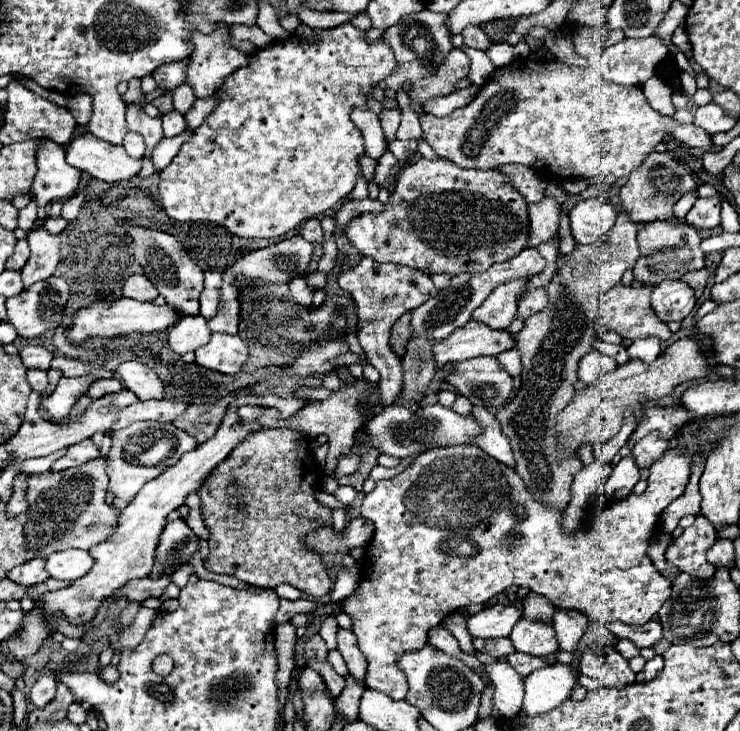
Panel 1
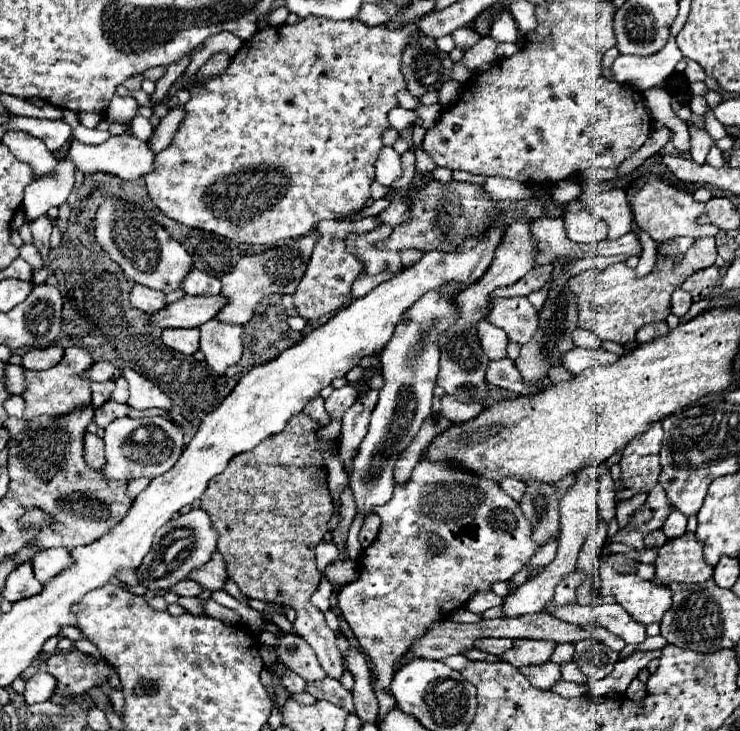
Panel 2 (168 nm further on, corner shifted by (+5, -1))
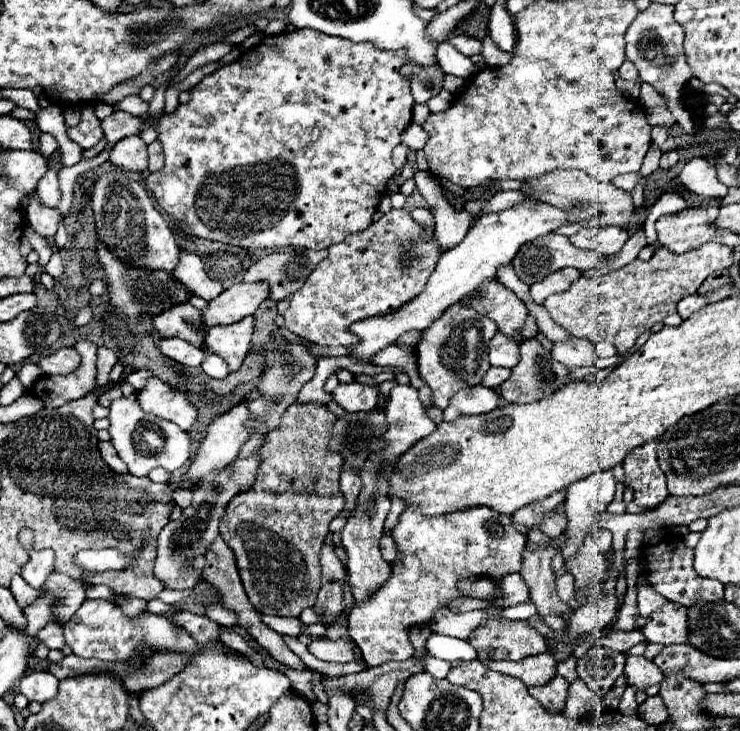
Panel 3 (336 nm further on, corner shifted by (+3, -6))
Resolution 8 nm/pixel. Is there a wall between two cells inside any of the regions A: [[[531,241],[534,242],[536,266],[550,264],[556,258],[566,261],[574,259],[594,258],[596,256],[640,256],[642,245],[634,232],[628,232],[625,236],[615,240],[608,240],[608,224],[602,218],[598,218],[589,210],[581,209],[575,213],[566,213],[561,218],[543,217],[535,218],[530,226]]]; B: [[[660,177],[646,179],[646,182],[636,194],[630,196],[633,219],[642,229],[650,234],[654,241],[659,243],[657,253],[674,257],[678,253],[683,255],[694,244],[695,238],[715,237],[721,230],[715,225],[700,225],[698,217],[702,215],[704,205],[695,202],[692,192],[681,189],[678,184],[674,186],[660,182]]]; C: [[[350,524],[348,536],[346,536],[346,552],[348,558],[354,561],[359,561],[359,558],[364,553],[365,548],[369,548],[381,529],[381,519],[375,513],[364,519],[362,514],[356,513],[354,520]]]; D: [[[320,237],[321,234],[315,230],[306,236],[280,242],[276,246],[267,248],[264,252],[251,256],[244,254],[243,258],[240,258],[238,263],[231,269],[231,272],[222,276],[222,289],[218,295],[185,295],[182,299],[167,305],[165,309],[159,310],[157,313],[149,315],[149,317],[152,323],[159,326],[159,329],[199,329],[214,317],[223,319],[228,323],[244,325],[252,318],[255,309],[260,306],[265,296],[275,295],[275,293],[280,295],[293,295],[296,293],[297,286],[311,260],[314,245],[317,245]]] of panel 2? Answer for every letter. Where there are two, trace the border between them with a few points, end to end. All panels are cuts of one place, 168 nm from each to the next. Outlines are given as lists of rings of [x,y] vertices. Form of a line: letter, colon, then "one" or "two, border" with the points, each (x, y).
A: two, border (562, 216), (565, 233), (573, 241), (589, 243), (607, 239)
B: two, border (694, 238), (687, 235), (679, 235), (660, 244)
C: two, border (365, 519), (358, 531), (359, 543), (363, 549)
D: two, border (222, 292), (228, 301), (217, 316)

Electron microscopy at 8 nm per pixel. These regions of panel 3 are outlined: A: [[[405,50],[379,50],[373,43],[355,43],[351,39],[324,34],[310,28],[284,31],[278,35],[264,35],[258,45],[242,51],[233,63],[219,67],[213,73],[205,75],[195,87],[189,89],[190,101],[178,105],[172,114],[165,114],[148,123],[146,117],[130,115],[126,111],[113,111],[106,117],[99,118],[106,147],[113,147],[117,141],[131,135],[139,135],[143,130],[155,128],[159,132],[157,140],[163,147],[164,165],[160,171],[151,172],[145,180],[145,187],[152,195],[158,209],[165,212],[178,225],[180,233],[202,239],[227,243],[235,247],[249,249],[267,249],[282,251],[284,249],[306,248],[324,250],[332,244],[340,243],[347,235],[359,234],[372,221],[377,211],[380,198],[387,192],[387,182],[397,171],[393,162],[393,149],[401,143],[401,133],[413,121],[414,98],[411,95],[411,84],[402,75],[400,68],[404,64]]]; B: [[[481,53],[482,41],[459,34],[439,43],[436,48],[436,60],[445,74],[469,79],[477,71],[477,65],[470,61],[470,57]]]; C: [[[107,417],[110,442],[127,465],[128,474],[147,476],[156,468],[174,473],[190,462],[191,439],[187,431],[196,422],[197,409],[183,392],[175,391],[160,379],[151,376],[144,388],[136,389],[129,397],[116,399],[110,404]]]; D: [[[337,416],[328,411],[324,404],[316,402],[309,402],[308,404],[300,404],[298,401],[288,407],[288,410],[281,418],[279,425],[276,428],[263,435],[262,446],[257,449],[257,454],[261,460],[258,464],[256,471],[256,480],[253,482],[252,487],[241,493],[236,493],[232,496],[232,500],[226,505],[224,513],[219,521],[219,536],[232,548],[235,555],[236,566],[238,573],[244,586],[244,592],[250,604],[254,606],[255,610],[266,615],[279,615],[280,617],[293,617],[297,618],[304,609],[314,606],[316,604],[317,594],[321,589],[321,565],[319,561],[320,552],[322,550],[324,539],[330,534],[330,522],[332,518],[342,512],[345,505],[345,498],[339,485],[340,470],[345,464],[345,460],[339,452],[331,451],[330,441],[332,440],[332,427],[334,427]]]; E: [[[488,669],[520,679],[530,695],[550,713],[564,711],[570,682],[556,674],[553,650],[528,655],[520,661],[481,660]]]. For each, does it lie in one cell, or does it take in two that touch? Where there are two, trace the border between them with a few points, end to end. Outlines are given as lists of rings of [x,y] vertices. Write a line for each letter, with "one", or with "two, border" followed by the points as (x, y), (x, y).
A: one
B: two, border (448, 40), (457, 50), (469, 58)
C: two, border (136, 391), (137, 403), (146, 412), (169, 420), (186, 432)
D: one
E: two, border (556, 675), (545, 683), (527, 687)

